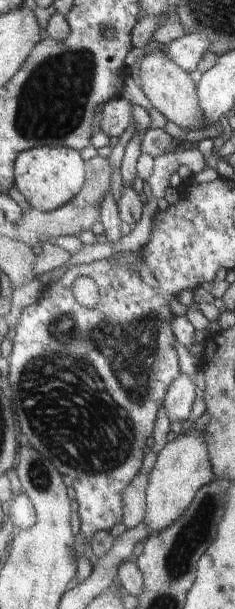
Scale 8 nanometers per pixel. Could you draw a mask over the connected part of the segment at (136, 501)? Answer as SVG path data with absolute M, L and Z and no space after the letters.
M140 473L138 478L128 486L124 523L130 529L134 529L147 521L148 486L150 486L150 474L148 473Z

